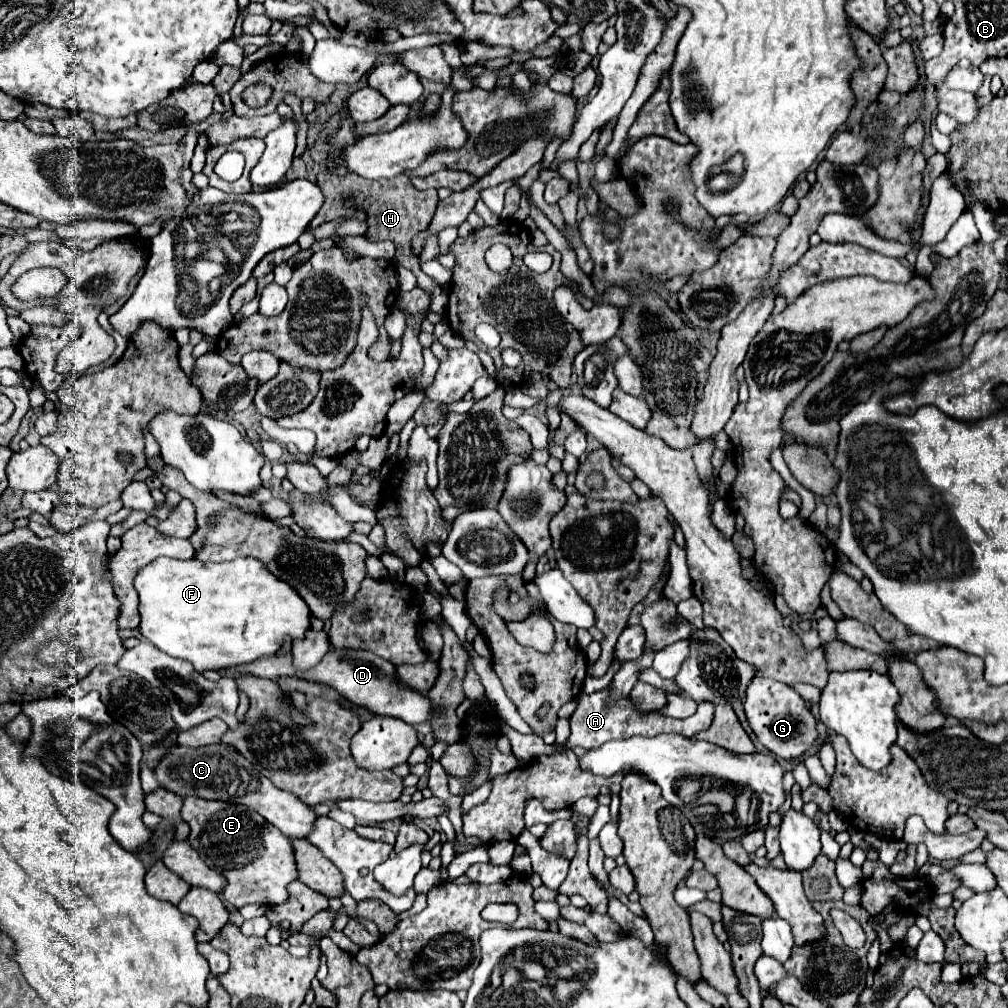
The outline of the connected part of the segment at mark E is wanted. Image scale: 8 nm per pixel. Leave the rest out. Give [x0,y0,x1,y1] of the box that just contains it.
[182,797,298,909]

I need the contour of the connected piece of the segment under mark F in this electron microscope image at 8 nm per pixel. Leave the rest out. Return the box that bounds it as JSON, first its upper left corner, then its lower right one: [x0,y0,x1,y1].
[134,557,310,671]

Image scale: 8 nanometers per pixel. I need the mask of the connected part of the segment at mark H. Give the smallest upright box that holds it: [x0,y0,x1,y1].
[310,171,448,314]

